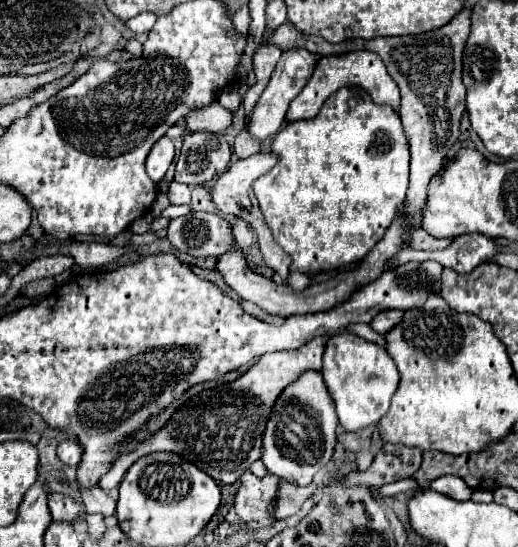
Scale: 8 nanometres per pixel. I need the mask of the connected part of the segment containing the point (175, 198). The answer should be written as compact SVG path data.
M170 182L168 188L168 198L172 204L188 204L190 202L190 186L180 184L180 182Z

